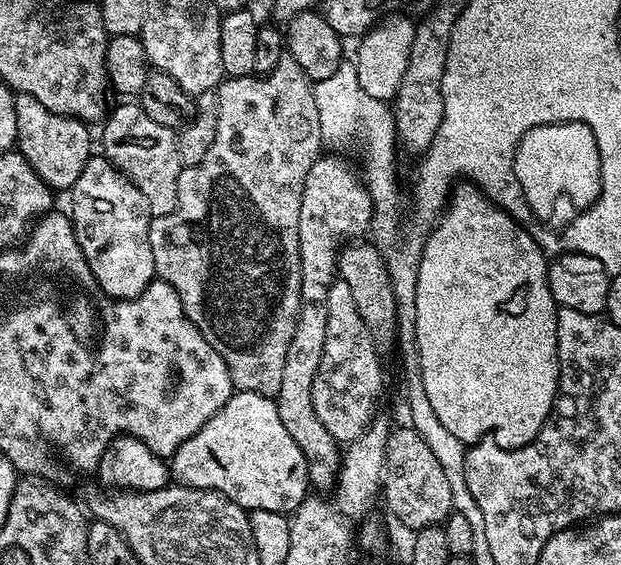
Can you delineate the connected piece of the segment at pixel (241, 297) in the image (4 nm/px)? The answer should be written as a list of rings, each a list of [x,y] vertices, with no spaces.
[[[290,56],[278,59],[278,67],[263,75],[247,77],[228,77],[216,86],[216,130],[214,143],[210,143],[210,151],[202,155],[202,163],[181,168],[178,175],[178,199],[174,211],[165,217],[153,217],[148,228],[150,247],[154,251],[154,267],[156,277],[170,283],[182,301],[182,307],[202,331],[206,343],[222,355],[226,367],[230,371],[230,379],[237,390],[245,393],[260,393],[264,397],[275,398],[282,387],[282,370],[286,368],[286,351],[290,348],[290,339],[294,339],[294,327],[300,314],[300,296],[302,295],[302,267],[300,266],[300,244],[298,243],[298,215],[302,212],[302,187],[306,187],[306,175],[310,175],[310,167],[322,155],[320,145],[325,144],[320,126],[320,103],[314,92],[313,82],[298,67],[298,61]]]

